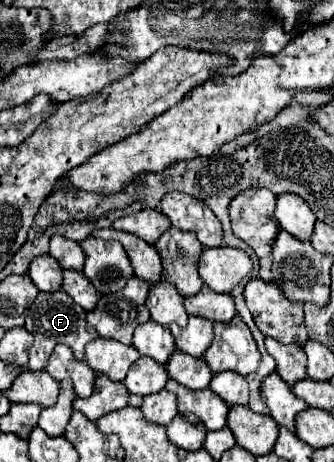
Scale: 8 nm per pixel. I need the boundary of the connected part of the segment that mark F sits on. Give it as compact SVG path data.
M56 291L56 293L38 293L36 301L28 307L28 315L26 315L26 329L34 335L34 345L28 351L28 369L32 371L42 371L46 367L46 361L54 349L54 345L64 343L74 351L76 359L84 359L84 347L86 343L94 341L98 337L96 329L86 321L86 311L76 305L66 291Z

